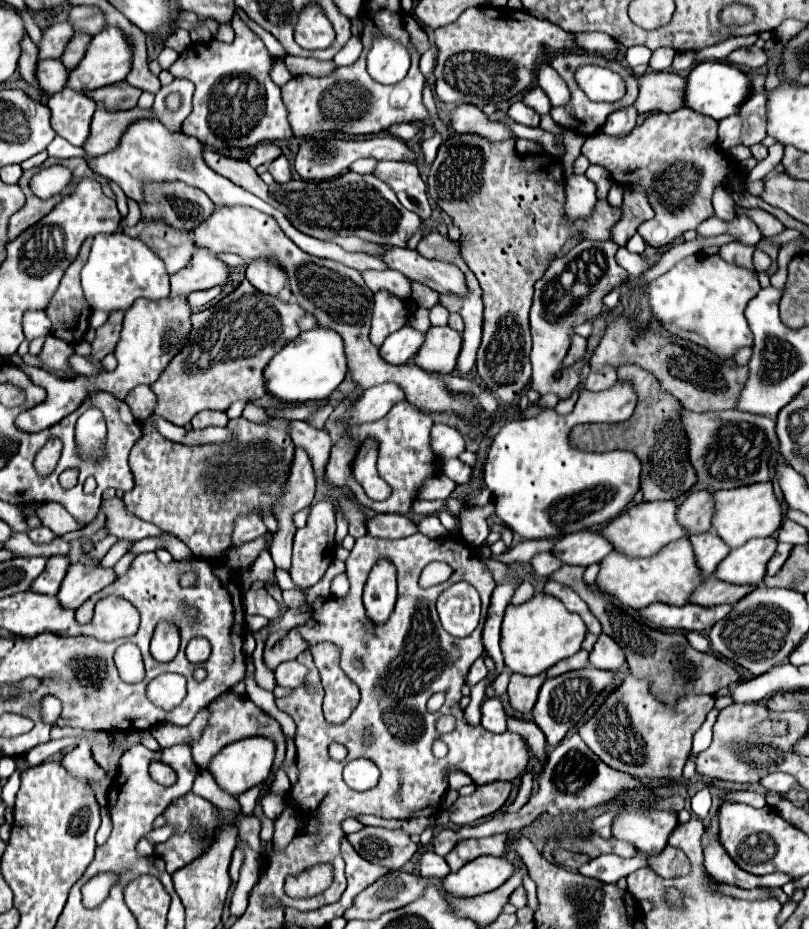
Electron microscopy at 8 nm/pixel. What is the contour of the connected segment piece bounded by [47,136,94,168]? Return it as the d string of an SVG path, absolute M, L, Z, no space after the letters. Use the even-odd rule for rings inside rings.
M55 136L53 142L47 146L47 154L55 156L55 158L71 158L71 156L81 156L84 158L91 168L91 162L94 157L86 154L83 148L71 146L67 140L63 140L61 136Z

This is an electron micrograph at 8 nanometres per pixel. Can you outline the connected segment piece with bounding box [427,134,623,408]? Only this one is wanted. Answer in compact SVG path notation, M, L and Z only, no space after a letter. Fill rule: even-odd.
M453 134L437 152L437 158L429 166L427 188L429 196L447 212L461 228L461 254L467 266L477 276L483 290L485 322L483 338L477 352L477 372L493 396L509 408L511 402L525 392L531 380L531 334L529 334L529 308L533 298L533 284L543 276L551 260L561 252L567 240L583 236L585 240L609 240L611 228L623 214L621 208L609 204L609 200L597 200L593 212L579 220L565 216L565 174L559 158L541 154L519 154L515 148L517 138L493 142L475 134Z

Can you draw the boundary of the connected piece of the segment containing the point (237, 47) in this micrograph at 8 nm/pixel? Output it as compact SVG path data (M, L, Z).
M235 14L231 20L231 26L235 30L235 40L231 44L211 40L207 44L193 44L189 46L177 62L169 68L169 72L175 78L187 78L195 84L195 96L193 96L193 112L183 122L183 134L195 136L199 142L215 148L251 148L259 142L285 142L293 136L289 120L287 120L287 108L281 98L281 88L271 80L269 72L273 68L273 56L267 52L261 38L245 24L245 20Z

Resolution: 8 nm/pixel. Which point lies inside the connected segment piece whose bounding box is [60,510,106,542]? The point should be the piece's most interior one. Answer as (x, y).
(99, 522)

